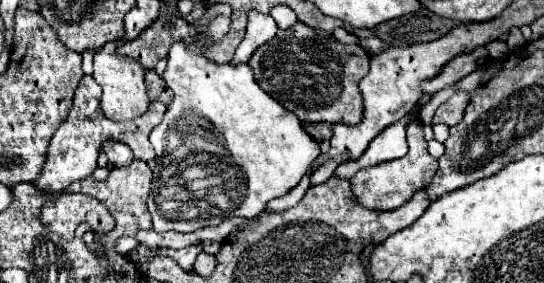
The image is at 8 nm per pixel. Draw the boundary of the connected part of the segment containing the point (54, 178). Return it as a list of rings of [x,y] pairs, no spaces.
[[[83,77],[77,91],[75,91],[75,99],[73,99],[73,109],[67,117],[65,123],[61,123],[61,127],[55,131],[49,149],[47,149],[47,165],[43,165],[43,173],[39,175],[39,179],[35,179],[35,187],[41,187],[43,193],[61,193],[67,185],[71,185],[73,181],[79,181],[87,175],[91,175],[97,167],[97,157],[101,151],[101,143],[105,139],[121,139],[123,143],[127,143],[135,155],[135,159],[139,161],[153,161],[155,159],[155,151],[149,143],[149,133],[151,129],[163,119],[167,107],[159,101],[151,103],[149,111],[133,121],[111,121],[103,115],[101,107],[101,87],[95,83],[93,77]]]

